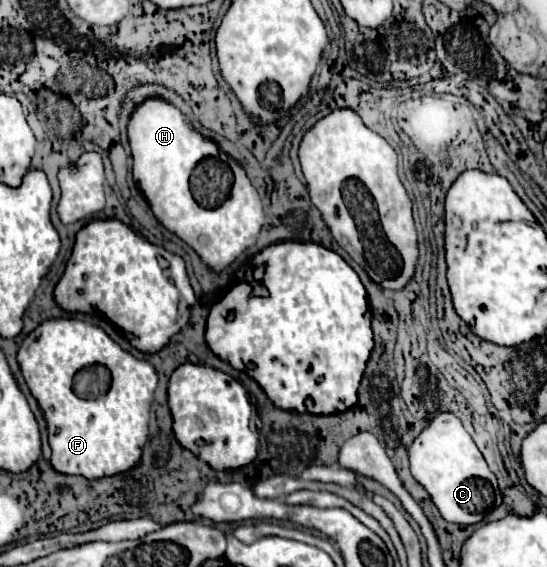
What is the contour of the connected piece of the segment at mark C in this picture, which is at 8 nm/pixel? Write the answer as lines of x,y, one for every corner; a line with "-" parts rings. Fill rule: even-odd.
453,413
437,415
427,429
409,447
411,473
417,483
431,495
445,521
457,525
481,523
499,503
497,477
487,467
481,451

